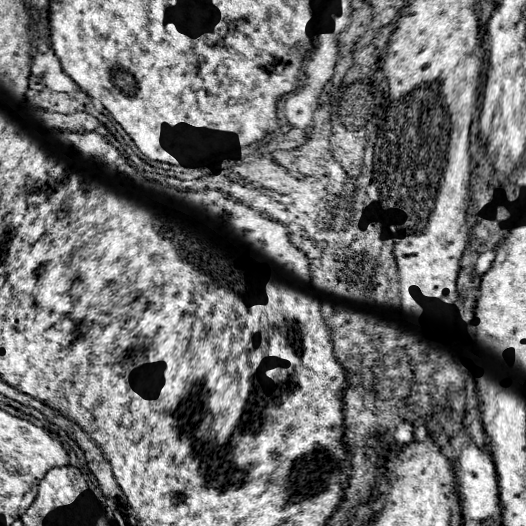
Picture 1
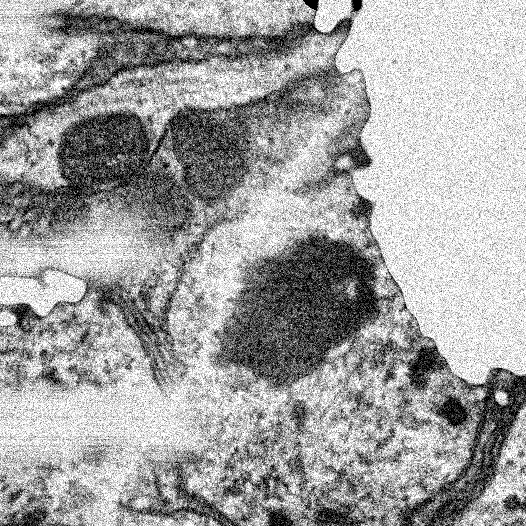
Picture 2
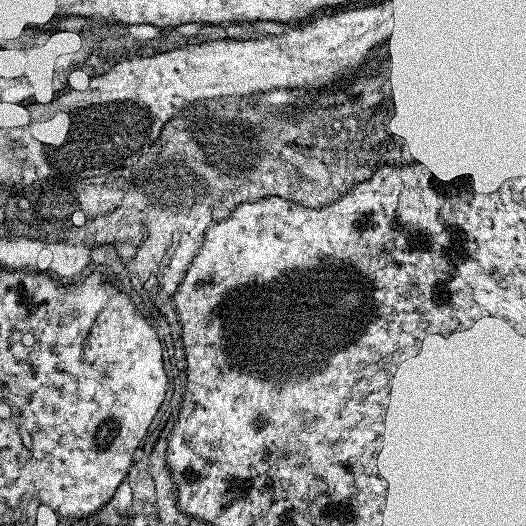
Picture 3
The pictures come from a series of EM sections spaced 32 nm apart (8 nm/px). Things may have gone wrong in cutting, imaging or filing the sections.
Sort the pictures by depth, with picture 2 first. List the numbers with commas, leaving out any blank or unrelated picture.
2, 3, 1

